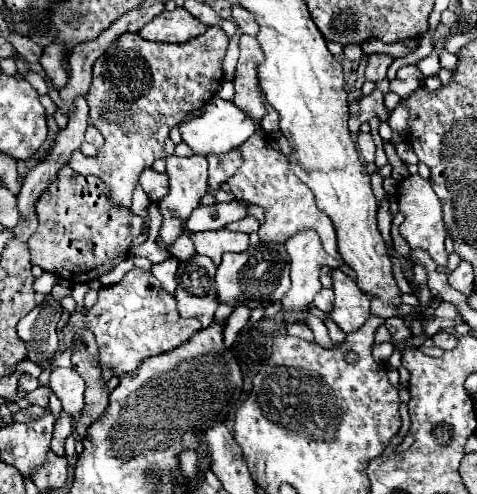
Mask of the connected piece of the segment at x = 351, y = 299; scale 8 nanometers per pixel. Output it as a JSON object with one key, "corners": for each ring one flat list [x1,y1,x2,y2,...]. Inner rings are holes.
{"corners":[[340,268,332,270,332,288,334,288,334,308,330,312,332,320,344,332,358,330,370,316,370,300]]}

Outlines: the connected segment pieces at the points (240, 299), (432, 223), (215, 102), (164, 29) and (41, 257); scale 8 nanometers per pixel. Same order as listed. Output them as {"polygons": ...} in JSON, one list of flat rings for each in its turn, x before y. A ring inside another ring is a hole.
{"polygons":[[[258,244,250,246,242,254,226,254,222,256,222,264,216,270,216,296,218,304,226,304,230,308,246,306,250,310,254,308,266,308,272,302,286,296,290,290,290,272,284,244],[252,250,252,254,248,252]],[[414,174,408,176,406,180,402,180,398,184,400,194,398,194,398,204,400,204,400,212,404,214,404,222,400,224,400,234,402,238,410,244,410,248,420,248,424,252,428,252,432,256,432,260,438,266,446,266,448,254,444,250,444,240,448,236,444,220,442,220,442,208,440,208,440,200,432,188,432,182]],[[214,96,210,102,206,102,202,116,192,118,192,120,182,120,178,124,178,130,182,134,182,142,188,144,194,154,218,156,218,154,230,152,230,150,238,148,242,142,246,142,254,134,256,124,240,108,234,108,232,102,222,100,220,96]],[[176,8,154,16,152,22,148,22,138,34,154,42,188,42,202,32,206,32,206,26,200,20,190,16,184,8]],[[64,166,58,172,58,178,46,188,44,196,40,196,36,208,40,224,28,240,32,264,38,264,42,270,52,272,68,282,90,282,110,272,118,262,126,260,130,242,142,232,140,216,124,208,114,208,110,200,106,200,106,186,96,176,82,176,74,172,70,166]]]}

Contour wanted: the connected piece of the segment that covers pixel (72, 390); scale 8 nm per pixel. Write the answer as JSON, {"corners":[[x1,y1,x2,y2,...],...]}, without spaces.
{"corners":[[54,368,50,374,50,390,60,398,62,408,74,416,84,406,84,380,72,368]]}

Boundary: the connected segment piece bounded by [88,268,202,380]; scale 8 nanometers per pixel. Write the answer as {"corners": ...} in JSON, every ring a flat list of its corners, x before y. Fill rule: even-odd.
{"corners":[[134,268,118,284,100,288,98,300,88,312,88,328,96,336,100,364,104,376,110,380,112,374,122,376,134,370,138,362,148,356,170,352,188,342,202,324,194,318,182,318,174,304,174,296,160,288,160,282,148,270]]}

